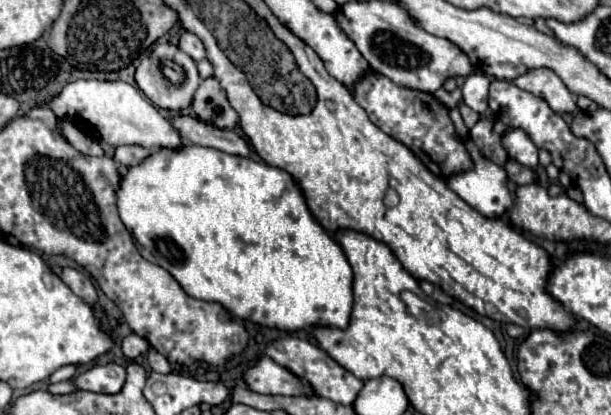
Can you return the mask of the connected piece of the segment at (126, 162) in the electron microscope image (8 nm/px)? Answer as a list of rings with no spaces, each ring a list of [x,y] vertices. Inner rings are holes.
[[[123,145],[123,147],[117,147],[115,151],[115,161],[121,165],[121,167],[133,167],[133,163],[141,163],[141,159],[147,159],[151,155],[151,151],[143,149],[143,147],[137,147],[137,145]]]

